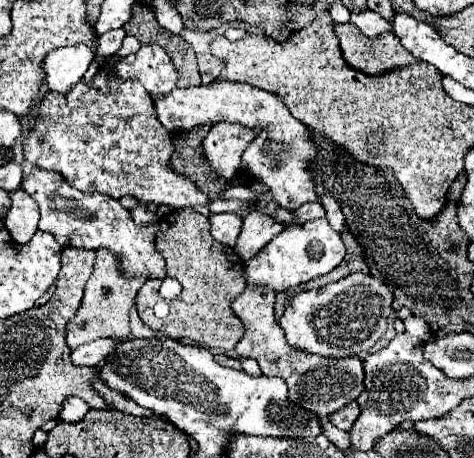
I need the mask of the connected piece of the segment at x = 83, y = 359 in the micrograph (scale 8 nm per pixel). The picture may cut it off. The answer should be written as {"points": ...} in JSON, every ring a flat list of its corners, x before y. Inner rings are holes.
{"points":[[101,338,101,340,93,340,89,344,83,344,83,346,75,348,71,352,71,364,97,368,109,356,109,344,119,344,119,340]]}

